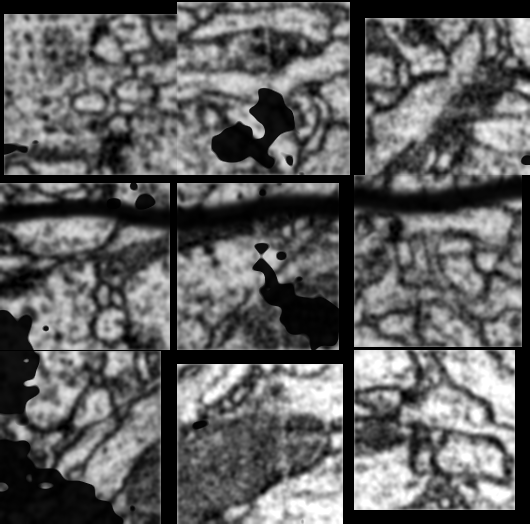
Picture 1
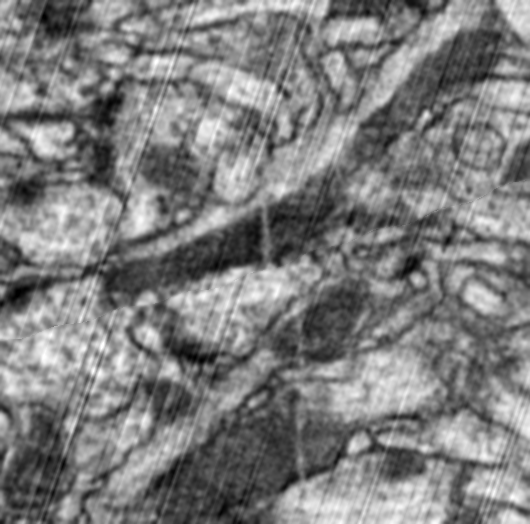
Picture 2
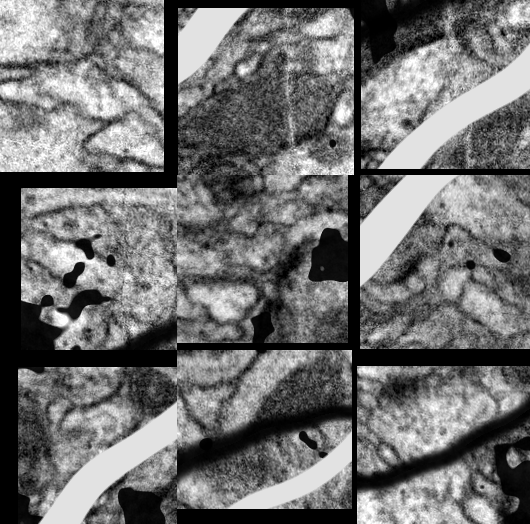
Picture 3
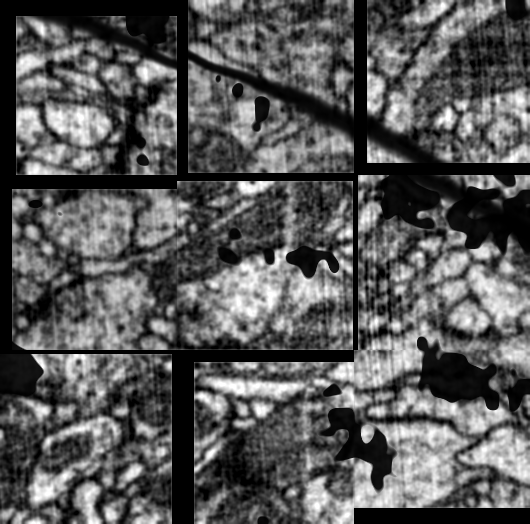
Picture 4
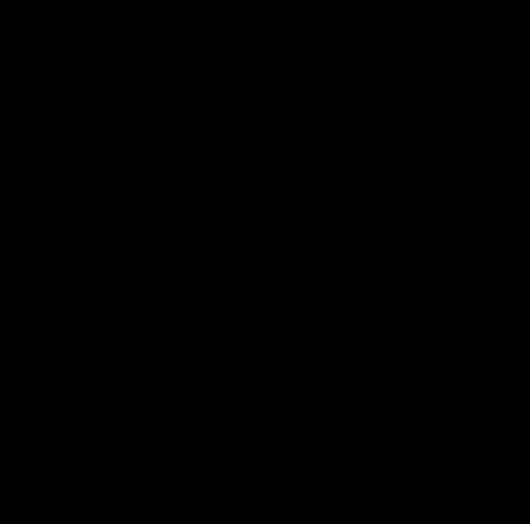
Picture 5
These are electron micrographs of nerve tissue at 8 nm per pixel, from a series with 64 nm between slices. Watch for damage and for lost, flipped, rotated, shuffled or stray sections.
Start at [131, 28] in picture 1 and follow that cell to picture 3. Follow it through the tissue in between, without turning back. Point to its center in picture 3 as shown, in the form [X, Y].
[281, 178]

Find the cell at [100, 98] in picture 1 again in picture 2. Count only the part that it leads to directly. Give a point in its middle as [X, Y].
[269, 42]

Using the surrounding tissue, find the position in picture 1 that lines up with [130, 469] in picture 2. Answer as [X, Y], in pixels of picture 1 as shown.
[108, 458]

